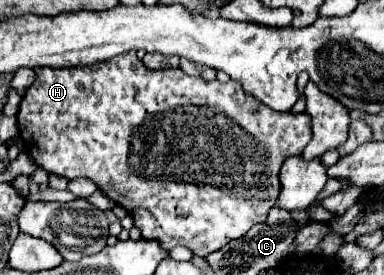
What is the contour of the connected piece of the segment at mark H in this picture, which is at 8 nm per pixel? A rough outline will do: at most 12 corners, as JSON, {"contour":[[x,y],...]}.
{"contour":[[136,51],[38,67],[28,155],[142,239],[264,223],[312,139],[242,83]]}

